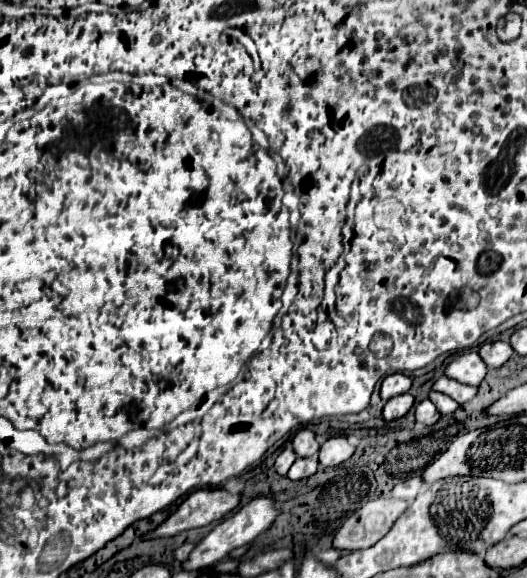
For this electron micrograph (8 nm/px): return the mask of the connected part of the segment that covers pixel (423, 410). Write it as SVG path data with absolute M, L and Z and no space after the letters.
M424 399L424 401L420 401L420 403L416 405L416 423L418 423L418 425L430 427L430 425L434 425L438 419L440 419L440 413L438 413L438 409L432 405L430 399Z

